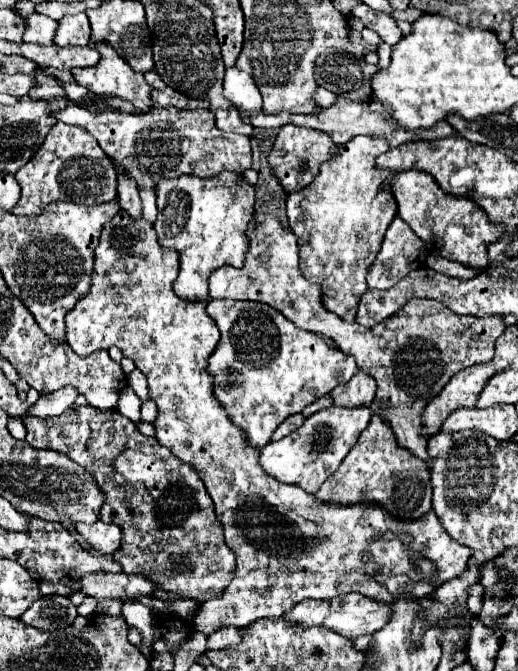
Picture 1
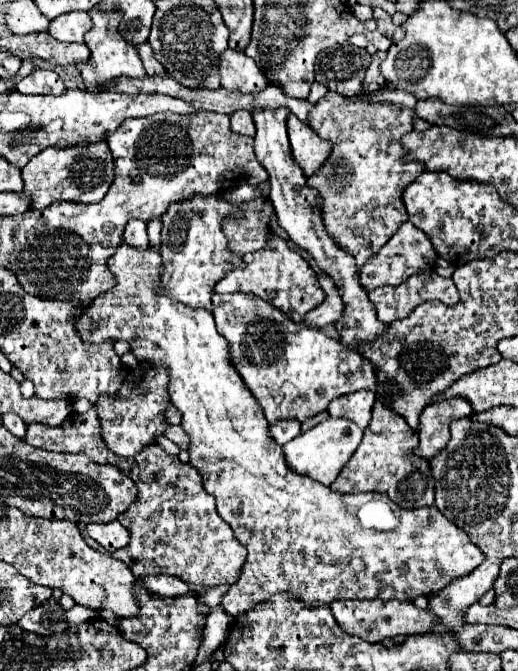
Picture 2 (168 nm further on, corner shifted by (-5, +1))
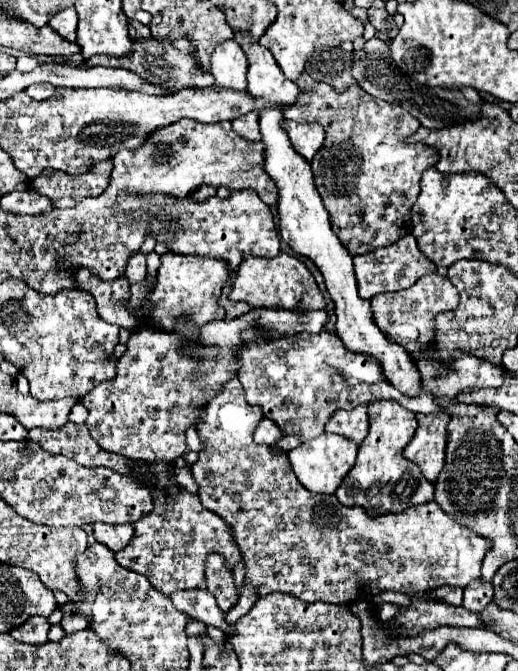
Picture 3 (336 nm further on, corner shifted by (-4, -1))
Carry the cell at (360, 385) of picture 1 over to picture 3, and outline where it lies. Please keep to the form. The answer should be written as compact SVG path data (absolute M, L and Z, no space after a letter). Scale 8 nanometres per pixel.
M361 403L349 411L339 409L331 415L331 419L325 425L325 431L339 433L343 437L349 437L357 443L361 443L367 437L369 431L369 417L367 417L367 403Z

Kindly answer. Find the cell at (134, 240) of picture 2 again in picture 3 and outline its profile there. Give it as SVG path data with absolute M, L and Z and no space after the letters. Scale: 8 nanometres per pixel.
M141 251L133 253L133 255L129 257L129 263L127 263L127 275L125 275L125 277L127 277L129 281L133 281L133 283L143 281L143 277L145 277L145 273L147 273L145 261L147 261L147 255L145 255L145 253L141 253Z

